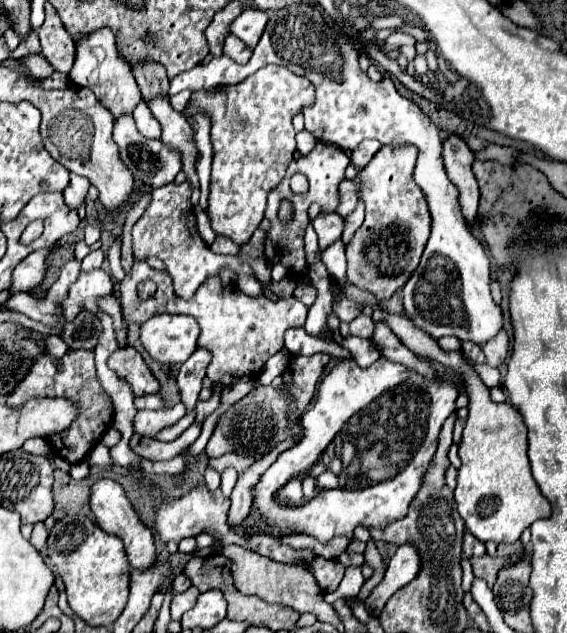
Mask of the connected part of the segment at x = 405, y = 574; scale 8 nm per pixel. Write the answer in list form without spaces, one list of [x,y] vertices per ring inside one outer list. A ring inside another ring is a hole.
[[[405,544],[399,546],[397,552],[391,556],[387,574],[383,582],[373,590],[373,594],[367,598],[367,610],[375,616],[381,614],[385,602],[405,584],[409,584],[421,570],[421,556],[417,554],[417,546]]]

